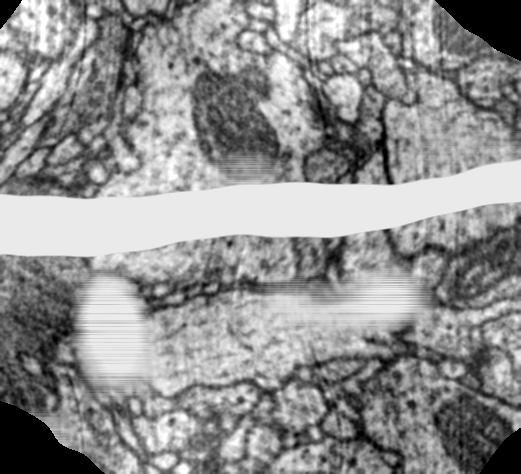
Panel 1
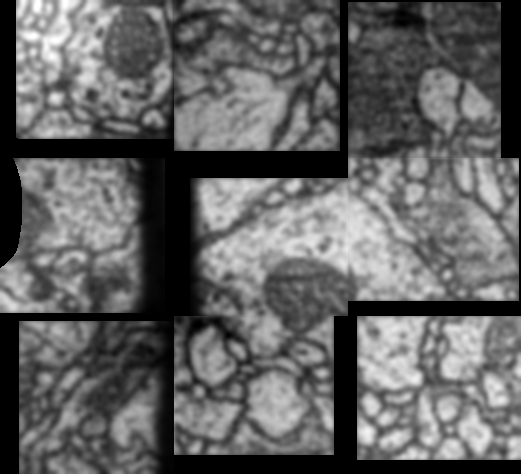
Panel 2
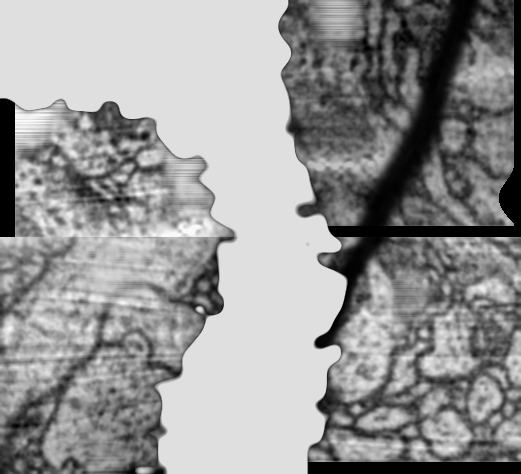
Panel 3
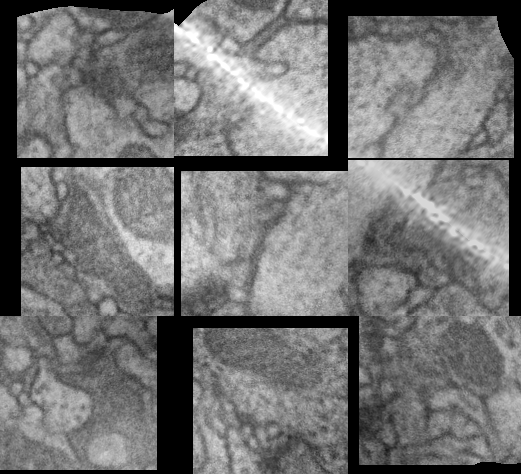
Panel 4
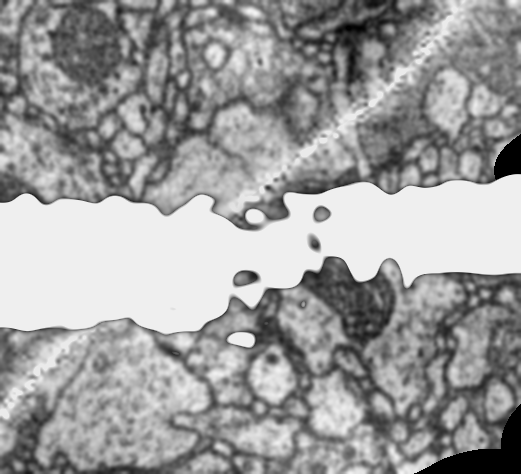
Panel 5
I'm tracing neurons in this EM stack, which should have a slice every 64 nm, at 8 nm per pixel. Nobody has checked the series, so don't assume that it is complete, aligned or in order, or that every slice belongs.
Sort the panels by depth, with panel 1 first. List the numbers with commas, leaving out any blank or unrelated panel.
1, 2, 5, 3, 4

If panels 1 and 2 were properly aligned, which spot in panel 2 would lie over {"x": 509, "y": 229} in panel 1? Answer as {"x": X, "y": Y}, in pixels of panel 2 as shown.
{"x": 129, "y": 401}

